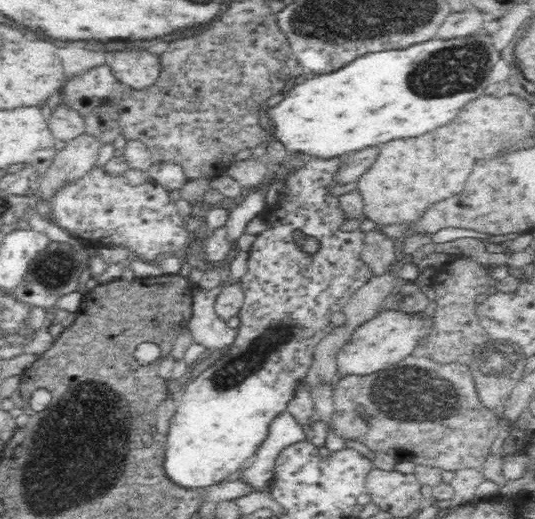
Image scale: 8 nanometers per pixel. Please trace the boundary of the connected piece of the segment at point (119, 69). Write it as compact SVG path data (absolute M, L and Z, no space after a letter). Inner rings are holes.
M113 51L107 53L106 64L124 88L137 91L157 84L163 71L161 55L147 51Z

